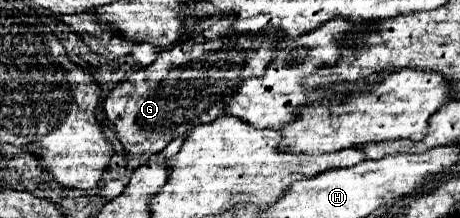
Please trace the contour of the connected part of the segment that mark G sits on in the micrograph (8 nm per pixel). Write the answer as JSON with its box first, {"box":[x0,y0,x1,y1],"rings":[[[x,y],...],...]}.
{"box":[103,29,277,159],"rings":[[[225,29],[217,31],[215,39],[189,39],[185,43],[177,43],[175,47],[163,49],[151,65],[133,71],[127,81],[117,83],[115,89],[107,95],[107,99],[103,101],[105,115],[115,125],[117,139],[123,143],[129,159],[147,159],[155,151],[161,151],[169,143],[169,137],[183,135],[197,125],[215,121],[223,115],[223,103],[231,99],[231,91],[235,91],[239,83],[251,79],[251,75],[263,75],[263,71],[267,71],[267,63],[271,63],[273,55],[277,53],[271,39],[263,39],[263,35],[261,39],[251,39],[251,35],[225,37],[223,31]]]}

